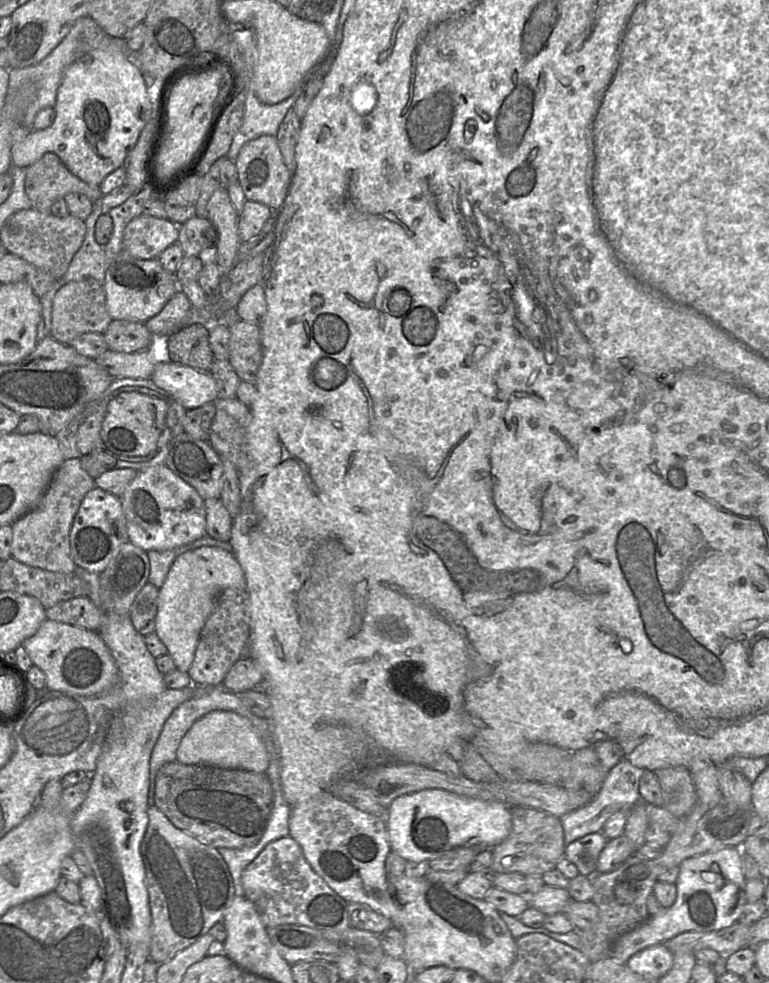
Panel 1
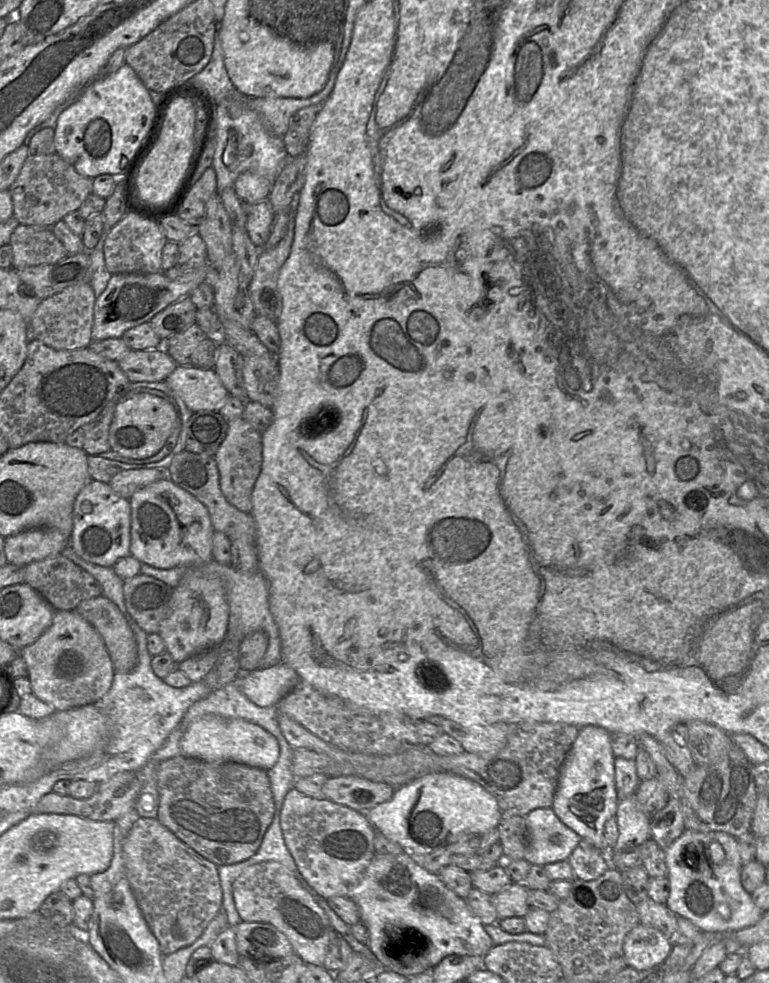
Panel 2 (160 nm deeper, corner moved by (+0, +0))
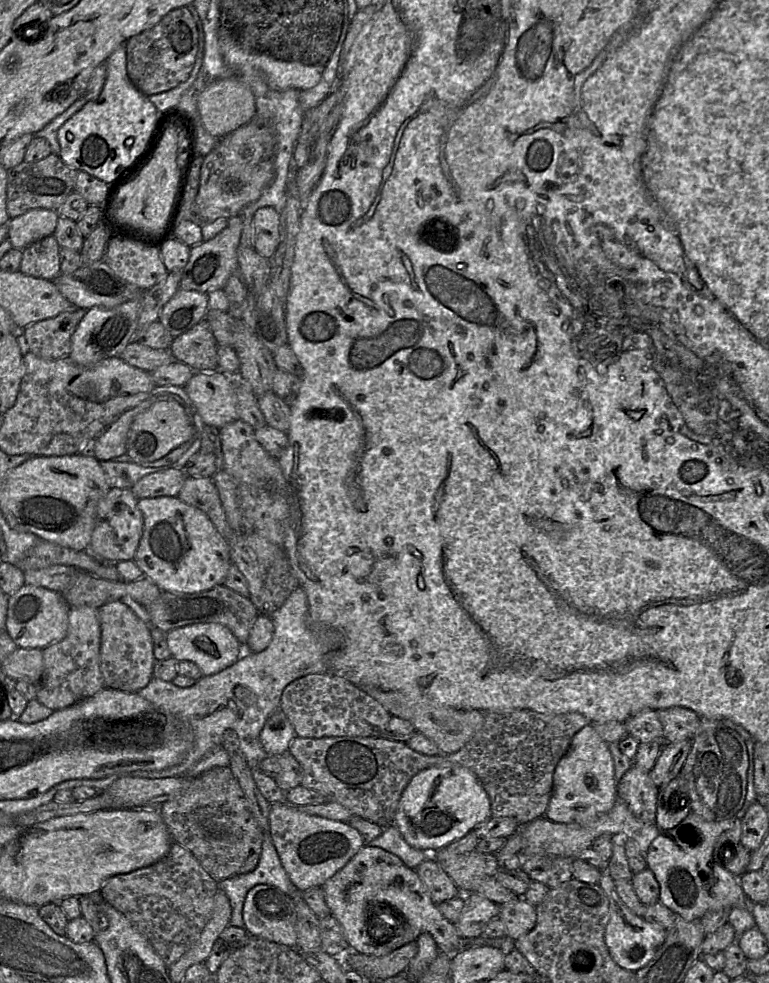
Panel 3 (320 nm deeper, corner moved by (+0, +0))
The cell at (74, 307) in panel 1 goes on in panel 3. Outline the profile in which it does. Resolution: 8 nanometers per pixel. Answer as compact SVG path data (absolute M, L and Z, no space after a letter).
M76 308L62 312L54 318L24 328L28 351L46 360L68 357L71 352L71 337L83 317L83 311L85 310Z

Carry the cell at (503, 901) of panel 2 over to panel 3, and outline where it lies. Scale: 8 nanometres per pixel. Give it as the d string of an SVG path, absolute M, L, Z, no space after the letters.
M477 893L465 894L465 905L454 922L463 938L482 936L484 927L493 918L498 918L499 905Z

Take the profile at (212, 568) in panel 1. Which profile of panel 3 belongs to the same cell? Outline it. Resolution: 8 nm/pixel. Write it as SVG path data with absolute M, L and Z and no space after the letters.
M198 623L172 629L165 636L171 657L191 661L209 676L234 664L244 654L244 647L226 626L218 623Z

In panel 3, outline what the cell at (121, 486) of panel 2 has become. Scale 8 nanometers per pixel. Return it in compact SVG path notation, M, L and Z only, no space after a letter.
M180 468L154 472L142 477L131 491L137 500L162 496L177 497L187 477Z

